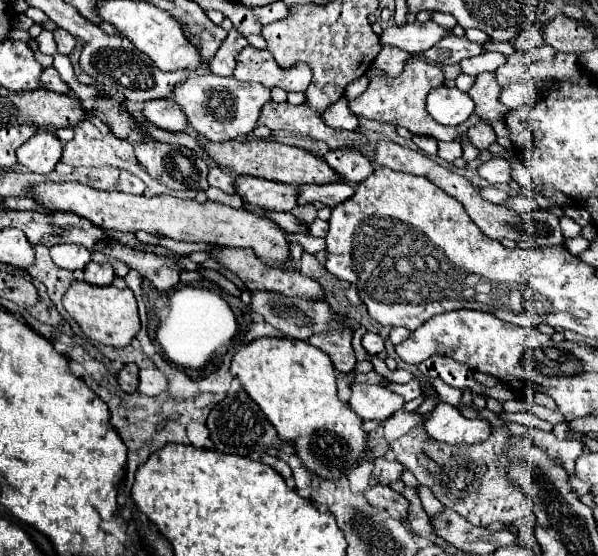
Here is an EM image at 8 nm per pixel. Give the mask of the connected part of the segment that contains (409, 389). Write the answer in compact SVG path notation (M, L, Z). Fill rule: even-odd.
M418 379L410 381L410 383L406 383L406 385L400 385L400 383L395 382L388 382L385 387L390 389L390 391L394 391L394 393L398 393L398 395L402 395L402 397L404 397L404 401L412 401L412 399L416 399L416 397L420 397L420 395L422 395Z

